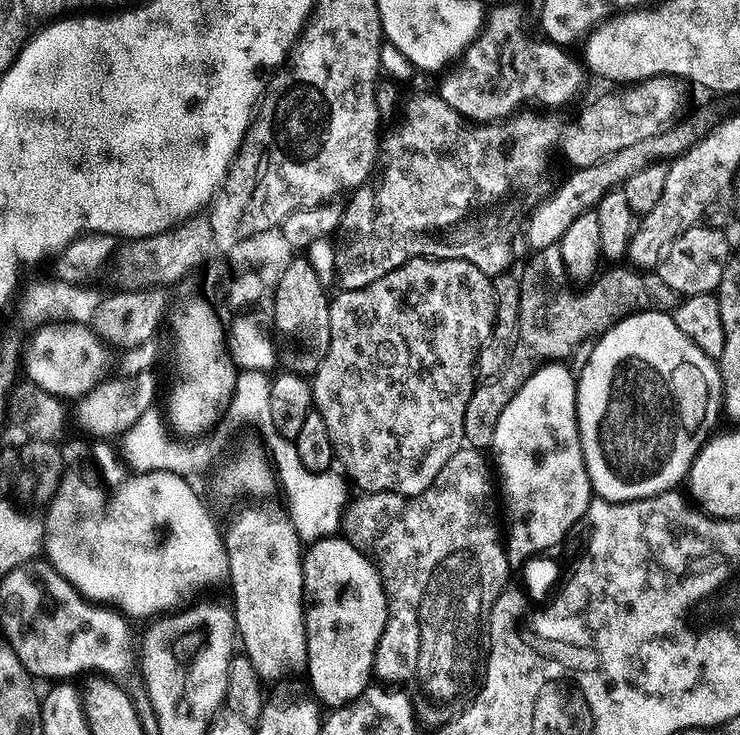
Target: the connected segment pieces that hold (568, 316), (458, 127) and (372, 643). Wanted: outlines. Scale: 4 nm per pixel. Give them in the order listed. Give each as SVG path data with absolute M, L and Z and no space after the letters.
M556 246L538 248L531 253L524 276L519 277L518 334L506 366L487 382L477 383L464 419L464 444L477 450L491 449L494 430L502 410L510 406L510 398L545 364L564 362L583 340L591 341L607 332L612 325L631 316L633 312L671 313L678 303L678 293L670 290L659 275L645 274L635 267L612 266L609 272L601 271L587 285L585 292L575 292L569 279L562 254Z
M438 94L410 97L404 104L404 121L401 122L400 128L394 129L389 136L387 133L383 137L382 163L378 168L380 181L377 182L376 189L371 188L371 183L361 184L351 193L350 199L352 201L349 202L348 209L346 207L343 209L338 235L334 240L336 284L346 291L358 290L360 287L370 286L370 282L378 282L378 278L398 270L403 264L409 264L412 260L465 260L478 266L478 270L484 271L486 275L493 278L507 273L509 271L508 263L512 260L512 219L515 218L516 212L522 211L524 207L526 207L525 209L529 207L528 196L535 194L536 187L539 186L540 179L543 178L544 171L548 168L548 155L551 154L552 147L554 149L557 147L562 135L561 126L556 125L550 117L535 116L532 112L523 112L521 111L503 122L473 123L460 116Z
M335 534L307 545L302 559L304 561L304 625L308 651L306 677L308 676L308 684L312 687L311 695L325 709L335 710L344 707L351 700L357 700L370 687L370 681L374 676L372 663L376 657L376 647L382 638L388 617L388 599L375 563L363 552L358 551L343 535Z

